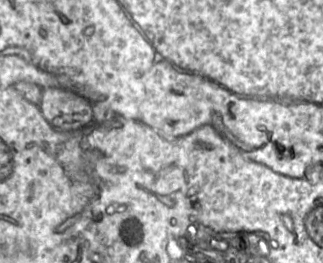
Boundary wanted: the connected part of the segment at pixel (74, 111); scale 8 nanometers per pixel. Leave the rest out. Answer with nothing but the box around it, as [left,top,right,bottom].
[39,89,93,132]

